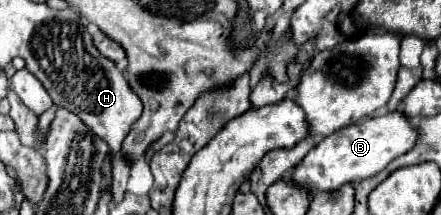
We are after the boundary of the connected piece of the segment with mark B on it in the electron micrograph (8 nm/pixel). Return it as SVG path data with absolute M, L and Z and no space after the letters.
M389 112L379 118L349 124L347 128L339 128L339 132L333 132L331 136L317 142L307 152L307 156L293 168L291 180L295 186L305 188L309 192L335 192L347 182L357 182L375 176L391 160L411 150L415 140L417 130L401 112Z

